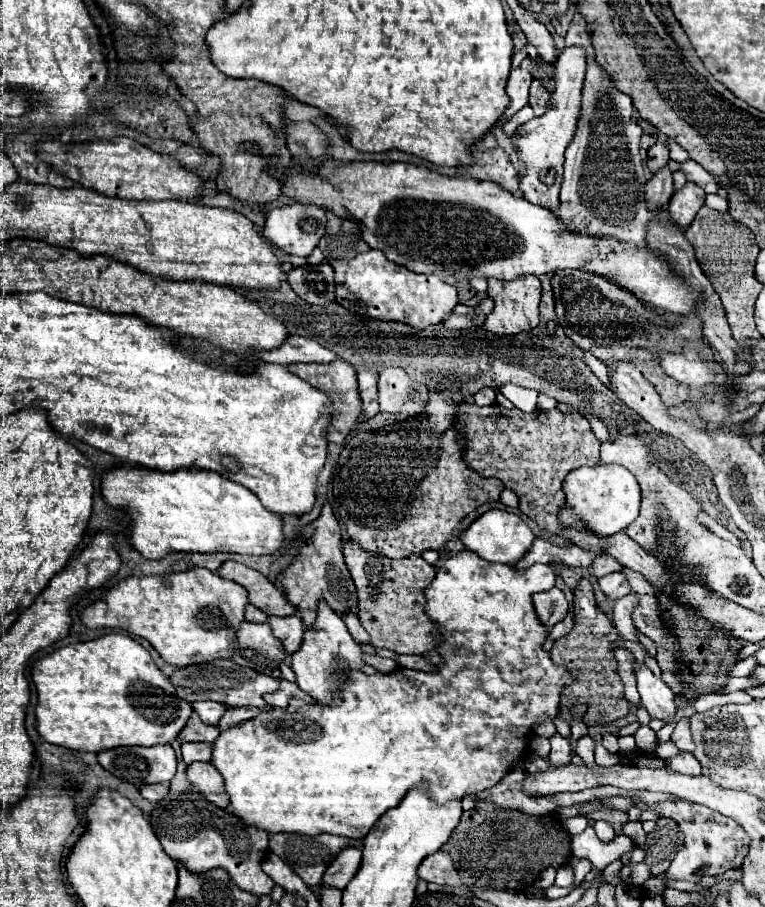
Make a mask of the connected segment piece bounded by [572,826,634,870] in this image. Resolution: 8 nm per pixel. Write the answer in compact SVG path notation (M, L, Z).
M588 826L582 834L572 836L572 854L576 858L588 858L598 870L604 870L610 862L618 860L624 852L632 848L634 848L634 840L626 834L618 834L608 844L600 842L592 826Z

